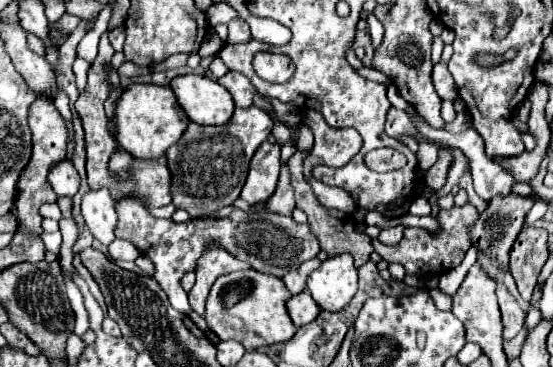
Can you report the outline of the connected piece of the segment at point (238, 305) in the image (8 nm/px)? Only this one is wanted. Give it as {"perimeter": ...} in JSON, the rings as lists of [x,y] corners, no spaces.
{"perimeter":[[[255,269],[221,275],[211,287],[205,319],[207,319],[209,329],[221,341],[233,339],[233,341],[243,343],[247,351],[259,349],[265,345],[289,341],[295,335],[297,327],[289,319],[289,313],[285,307],[289,297],[293,295],[289,293],[289,289],[279,277],[265,275]]]}

